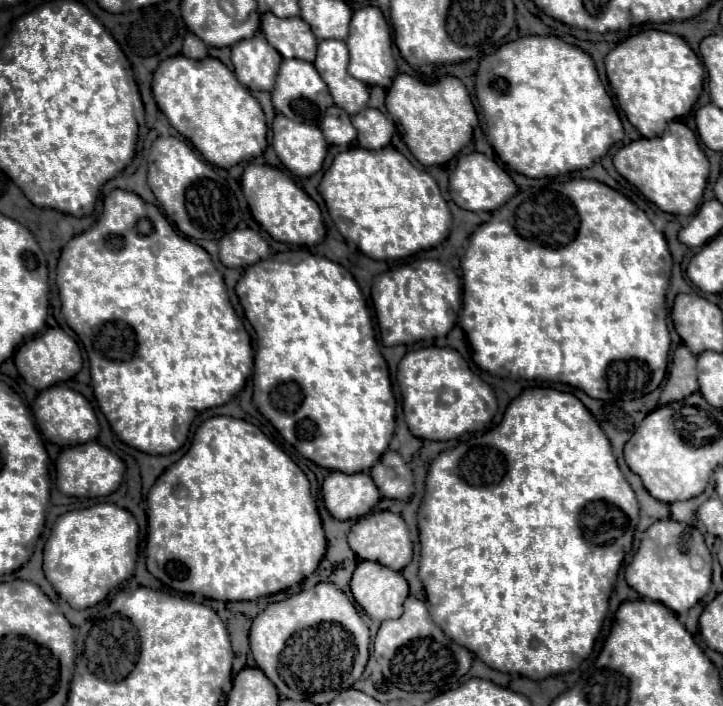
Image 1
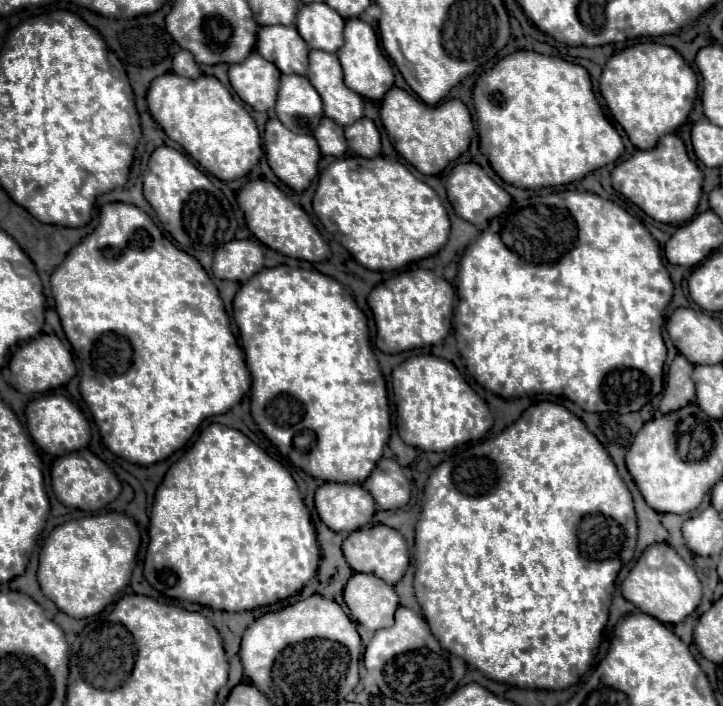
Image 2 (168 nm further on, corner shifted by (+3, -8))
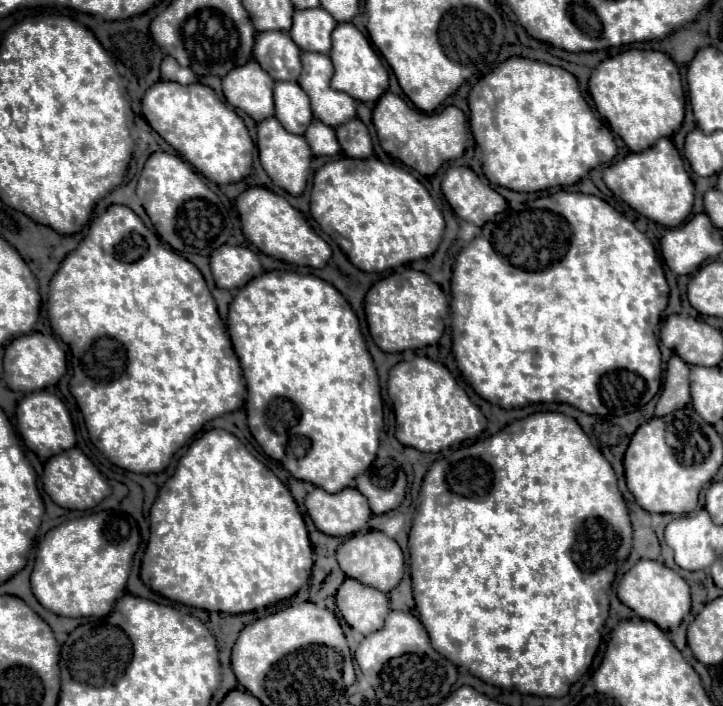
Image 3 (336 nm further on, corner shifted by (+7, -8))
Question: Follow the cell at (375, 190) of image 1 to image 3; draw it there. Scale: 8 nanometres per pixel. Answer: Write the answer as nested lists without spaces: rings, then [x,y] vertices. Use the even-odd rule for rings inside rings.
[[[342,156],[318,168],[314,174],[310,214],[320,224],[320,228],[342,248],[350,262],[364,272],[384,272],[420,258],[428,258],[436,252],[444,234],[442,212],[434,204],[428,190],[404,168],[380,162],[378,158],[352,160]]]

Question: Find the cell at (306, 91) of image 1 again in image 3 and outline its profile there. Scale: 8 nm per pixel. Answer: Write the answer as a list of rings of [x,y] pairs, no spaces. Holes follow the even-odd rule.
[[[276,82],[274,84],[274,106],[276,118],[288,132],[304,134],[312,122],[310,100],[306,92],[296,82]]]

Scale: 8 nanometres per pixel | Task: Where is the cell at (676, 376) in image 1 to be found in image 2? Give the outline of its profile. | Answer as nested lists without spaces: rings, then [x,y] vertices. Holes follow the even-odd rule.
[[[676,356],[668,368],[668,382],[666,388],[662,392],[662,400],[660,400],[660,412],[674,412],[686,404],[694,402],[694,382],[690,378],[692,374],[692,364],[684,358],[684,356]]]

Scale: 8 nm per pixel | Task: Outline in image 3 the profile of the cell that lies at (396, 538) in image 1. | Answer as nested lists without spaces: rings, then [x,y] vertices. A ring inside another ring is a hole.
[[[366,532],[366,534],[354,534],[344,544],[338,546],[336,558],[340,568],[348,578],[360,580],[362,584],[368,584],[372,588],[380,588],[380,592],[388,594],[392,588],[398,586],[404,574],[404,556],[396,540],[388,538],[384,532]]]

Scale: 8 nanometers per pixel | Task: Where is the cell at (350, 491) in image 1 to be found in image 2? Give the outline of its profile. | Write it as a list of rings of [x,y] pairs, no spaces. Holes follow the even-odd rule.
[[[326,482],[314,496],[316,512],[334,532],[352,532],[362,528],[376,512],[372,494],[360,484]]]

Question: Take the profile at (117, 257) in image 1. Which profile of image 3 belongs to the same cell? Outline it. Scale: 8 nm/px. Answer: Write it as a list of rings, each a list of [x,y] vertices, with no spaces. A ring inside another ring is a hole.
[[[110,206],[102,216],[98,216],[90,228],[86,238],[80,242],[80,248],[72,250],[64,262],[60,264],[58,272],[50,280],[50,296],[48,296],[48,314],[50,314],[50,324],[52,330],[62,338],[62,342],[68,344],[70,348],[70,364],[72,364],[72,380],[70,380],[70,392],[78,402],[78,408],[84,414],[86,428],[90,434],[92,444],[116,466],[138,472],[138,474],[158,474],[168,468],[174,452],[182,448],[196,432],[202,430],[202,426],[222,414],[234,412],[242,406],[242,392],[244,392],[244,382],[242,382],[242,372],[240,372],[240,362],[234,356],[232,342],[226,336],[224,322],[218,316],[216,302],[198,272],[194,264],[188,260],[180,258],[176,252],[172,252],[168,246],[156,238],[152,230],[148,230],[142,220],[128,208],[128,206]]]

